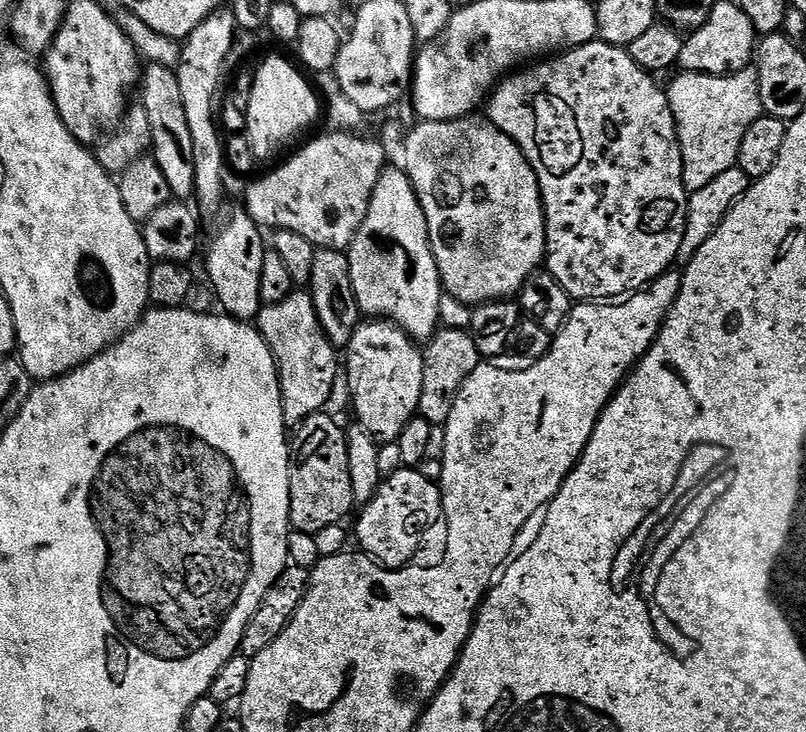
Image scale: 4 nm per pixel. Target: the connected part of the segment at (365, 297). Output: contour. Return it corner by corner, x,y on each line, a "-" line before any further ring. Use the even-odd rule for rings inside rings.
385,167
374,186
370,206
358,234
346,249
350,262
350,282
354,286
361,313
368,318
392,321
417,342
427,342
436,335
440,320
440,271
430,246
426,214
416,197
414,186
403,167

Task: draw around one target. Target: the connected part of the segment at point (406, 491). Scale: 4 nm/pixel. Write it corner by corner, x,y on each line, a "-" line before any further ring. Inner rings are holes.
402,466
394,474
383,477
380,488
369,504
359,509
356,520
354,540
360,543
359,551
372,557
373,561
388,570
402,570
402,562
412,554
418,532
434,522
442,506
442,494
439,484
430,482
430,478
422,478
415,467

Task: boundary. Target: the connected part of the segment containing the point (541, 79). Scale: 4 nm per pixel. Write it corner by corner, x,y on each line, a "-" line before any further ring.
594,39
589,44
583,44
577,48
570,48
566,52
553,55
551,58
545,59
543,62
533,63
531,66
525,67
523,70
516,70
507,78
500,81
491,93
490,99
487,101
486,112
487,119
491,120
494,126
498,126
498,130
503,132
515,142
522,150
522,154
530,162
530,166
534,170
534,174
540,183
540,193
542,194
542,202
544,203
544,217
546,218
546,238
548,239
548,254
546,257
546,270
556,279
562,286
562,290
566,290
566,294
570,294
573,301
576,302
616,302
621,298
627,298
648,287
652,281
656,280
673,267
672,263
677,263
680,255
680,247
682,246
682,238
686,234
686,218
688,217
688,197
690,193
684,189
684,179
682,178
682,150
678,142
678,130
674,122
674,114
670,110
670,102
668,101
667,91
662,87
655,75
646,70
642,70
642,66
638,66
638,62
634,62
634,58
630,58
627,48
619,48
613,44
608,44
605,40

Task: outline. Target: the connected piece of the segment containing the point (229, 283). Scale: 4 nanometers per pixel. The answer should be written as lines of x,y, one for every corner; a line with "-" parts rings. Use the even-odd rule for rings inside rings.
237,210
233,214
232,220
224,224
224,229
213,238
207,241
206,252
208,248
208,257
204,260
204,268
208,271
208,280
212,283
212,292
216,295
216,300
221,304
223,311
236,320
252,322
259,317
261,310
260,303
260,283
262,275
262,258
266,251
266,236
260,225
253,222
248,213
243,210

